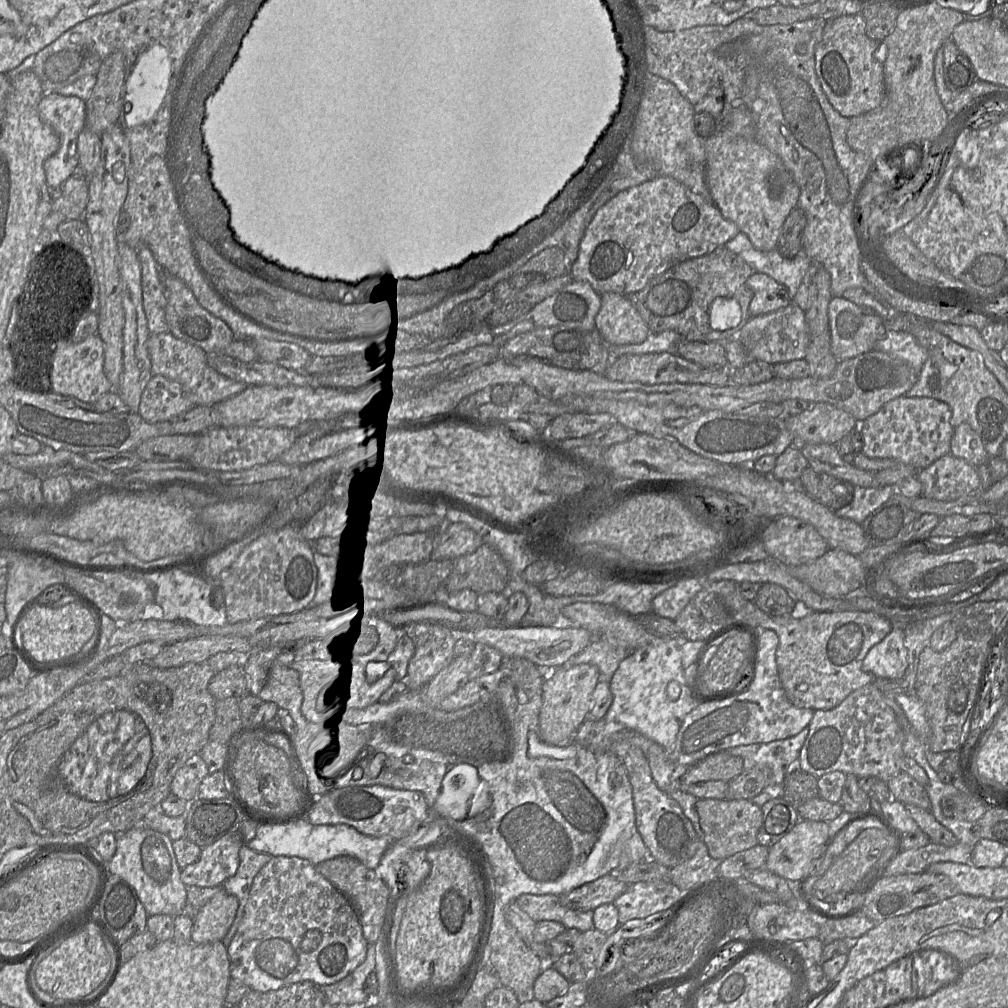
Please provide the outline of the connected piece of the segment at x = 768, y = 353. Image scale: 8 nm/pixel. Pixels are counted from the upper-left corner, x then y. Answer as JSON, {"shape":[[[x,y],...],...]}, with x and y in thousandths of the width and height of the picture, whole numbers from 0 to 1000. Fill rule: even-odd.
{"shape":[[[784,301],[771,309],[745,314],[732,330],[731,335],[745,356],[752,356],[766,362],[798,356],[803,341],[799,309],[792,303]]]}

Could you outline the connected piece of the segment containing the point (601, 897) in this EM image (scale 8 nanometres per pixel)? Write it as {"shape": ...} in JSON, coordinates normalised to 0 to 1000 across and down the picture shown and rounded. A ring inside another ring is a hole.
{"shape":[[[603,867],[555,889],[555,894],[567,903],[589,904],[595,898],[609,896],[623,880],[623,877]]]}

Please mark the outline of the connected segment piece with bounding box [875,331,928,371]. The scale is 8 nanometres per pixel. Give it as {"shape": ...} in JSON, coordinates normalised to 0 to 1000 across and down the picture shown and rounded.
{"shape":[[[880,328],[869,340],[868,347],[893,355],[913,368],[921,355],[921,348],[900,328]]]}

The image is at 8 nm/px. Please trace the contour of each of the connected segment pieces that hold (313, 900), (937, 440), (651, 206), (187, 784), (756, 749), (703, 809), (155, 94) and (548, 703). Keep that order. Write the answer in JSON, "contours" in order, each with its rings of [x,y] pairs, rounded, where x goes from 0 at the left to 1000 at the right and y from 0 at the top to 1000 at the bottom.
{"contours":[[[[241,838],[237,842],[237,859],[233,868],[220,879],[236,892],[233,912],[220,932],[228,951],[228,969],[241,974],[249,982],[271,983],[302,973],[316,978],[331,976],[361,954],[365,935],[353,903],[306,853],[291,849],[271,850]]],[[[892,393],[877,401],[872,408],[853,419],[853,428],[857,435],[855,449],[863,454],[885,454],[911,466],[923,462],[930,455],[942,449],[946,424],[942,417],[944,408],[938,399],[921,394]]],[[[652,174],[613,191],[593,208],[576,237],[573,255],[564,273],[569,278],[582,280],[595,292],[608,290],[625,295],[670,262],[719,244],[732,231],[731,223],[720,217],[707,199],[688,191],[667,176]]],[[[198,749],[190,750],[174,768],[169,779],[170,788],[185,796],[191,796],[195,793],[200,774],[207,767],[206,761]]],[[[802,720],[791,729],[777,734],[770,734],[762,737],[749,737],[735,739],[718,744],[728,750],[737,753],[738,764],[744,764],[747,761],[762,761],[764,763],[763,779],[757,785],[762,786],[766,792],[777,791],[777,777],[780,768],[791,759],[794,744],[803,727]]],[[[692,793],[690,803],[697,823],[697,835],[706,851],[718,853],[752,837],[756,803],[742,793]]],[[[155,45],[141,54],[126,76],[117,123],[124,120],[125,125],[131,127],[150,119],[163,101],[170,74],[170,58],[163,46]]],[[[574,659],[558,662],[535,662],[539,671],[539,693],[535,709],[535,731],[545,739],[562,741],[569,736],[576,718],[587,702],[587,688],[594,677],[594,664],[589,660]]]]}

